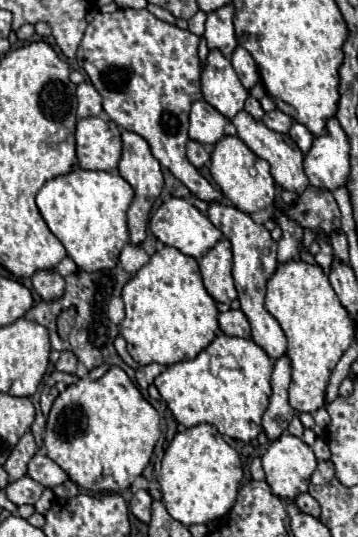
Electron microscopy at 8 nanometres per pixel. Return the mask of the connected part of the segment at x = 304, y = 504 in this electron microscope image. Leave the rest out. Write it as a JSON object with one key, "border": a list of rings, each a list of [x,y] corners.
{"border":[[[300,494],[300,496],[296,496],[294,504],[296,504],[296,508],[298,508],[300,512],[306,512],[306,514],[310,514],[310,516],[314,516],[314,518],[320,516],[320,506],[318,506],[318,502],[316,502],[310,494]]]}

